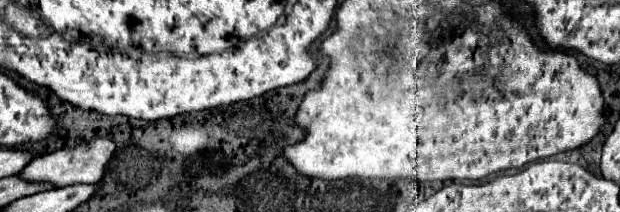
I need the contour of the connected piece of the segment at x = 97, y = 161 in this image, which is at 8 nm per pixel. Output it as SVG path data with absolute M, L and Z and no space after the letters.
M94 138L90 142L82 142L82 144L72 146L72 148L62 148L62 150L56 150L52 154L44 154L44 156L34 158L20 172L20 176L28 178L30 182L42 182L42 180L52 182L56 188L64 188L64 186L70 186L70 184L96 184L104 178L106 164L110 162L114 150L116 150L114 140Z

